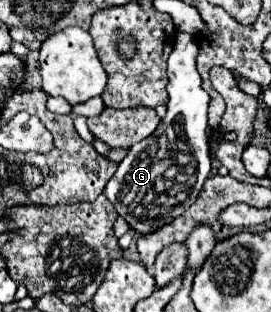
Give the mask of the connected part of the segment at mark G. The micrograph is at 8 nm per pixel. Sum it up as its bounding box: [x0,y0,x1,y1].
[104,33,210,235]

